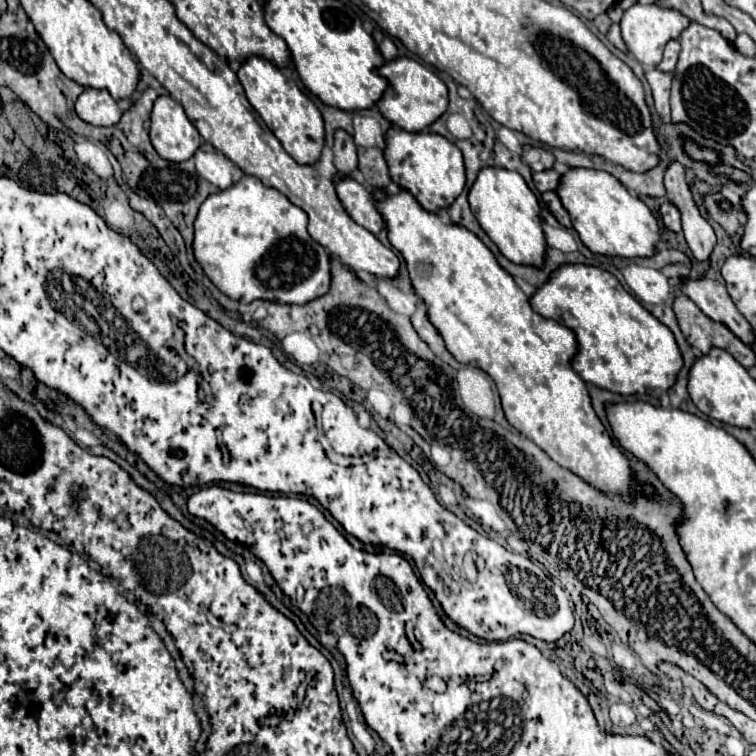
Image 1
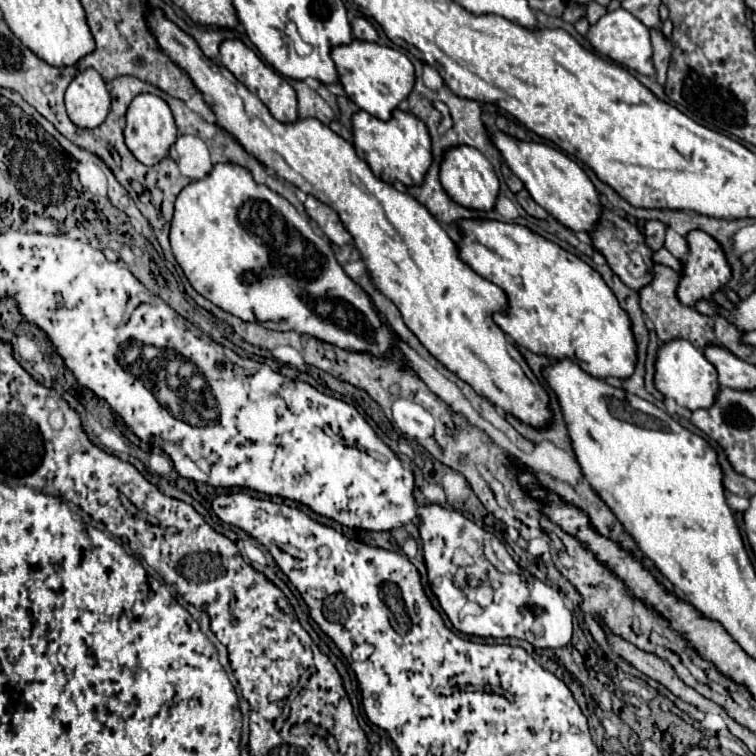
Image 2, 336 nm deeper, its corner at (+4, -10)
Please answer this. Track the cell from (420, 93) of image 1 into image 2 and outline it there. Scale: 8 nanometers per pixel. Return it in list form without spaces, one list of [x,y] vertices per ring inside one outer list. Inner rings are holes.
[[[353,40],[349,46],[333,48],[331,56],[335,60],[339,80],[345,88],[347,96],[361,110],[369,112],[371,116],[375,116],[379,120],[389,120],[393,110],[397,110],[399,102],[407,100],[407,96],[411,94],[411,90],[415,86],[415,70],[413,70],[411,60],[395,48]]]

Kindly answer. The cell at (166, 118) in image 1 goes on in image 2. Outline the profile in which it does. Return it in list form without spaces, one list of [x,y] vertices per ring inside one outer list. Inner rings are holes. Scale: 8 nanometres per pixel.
[[[139,94],[137,98],[133,98],[125,120],[127,120],[125,144],[139,162],[143,162],[145,166],[155,166],[169,156],[169,148],[177,142],[179,132],[177,132],[173,114],[163,98],[155,94]]]

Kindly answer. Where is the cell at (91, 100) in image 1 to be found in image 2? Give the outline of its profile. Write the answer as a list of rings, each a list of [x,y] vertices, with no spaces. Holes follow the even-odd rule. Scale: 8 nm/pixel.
[[[93,68],[77,74],[77,78],[73,78],[65,92],[65,106],[75,126],[79,128],[101,126],[111,108],[107,84]]]

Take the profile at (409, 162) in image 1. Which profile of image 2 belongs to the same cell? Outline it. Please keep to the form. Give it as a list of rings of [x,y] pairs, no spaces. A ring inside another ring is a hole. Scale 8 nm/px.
[[[361,110],[353,116],[353,138],[357,154],[365,158],[373,174],[383,182],[401,182],[407,188],[421,186],[425,182],[425,174],[433,164],[431,138],[427,126],[411,112],[395,110],[389,122],[381,122],[379,118]]]

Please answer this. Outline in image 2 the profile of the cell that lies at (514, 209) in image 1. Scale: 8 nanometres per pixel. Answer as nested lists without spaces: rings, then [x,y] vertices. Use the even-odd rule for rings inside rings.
[[[471,146],[451,148],[445,154],[445,160],[441,164],[441,184],[455,204],[469,208],[469,210],[489,212],[495,208],[497,198],[499,198],[499,178],[495,174],[491,162],[479,150],[475,150]]]

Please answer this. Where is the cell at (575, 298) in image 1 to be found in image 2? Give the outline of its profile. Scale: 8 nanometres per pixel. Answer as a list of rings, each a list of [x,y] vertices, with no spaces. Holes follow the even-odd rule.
[[[461,220],[463,242],[459,244],[459,256],[479,276],[497,284],[509,298],[509,314],[495,314],[493,320],[505,330],[505,334],[519,346],[533,354],[547,356],[551,360],[571,360],[581,366],[593,378],[619,378],[627,380],[635,372],[637,342],[633,336],[633,324],[629,314],[619,306],[617,296],[605,284],[605,280],[589,264],[561,246],[545,240],[519,224],[491,222],[491,220]]]

